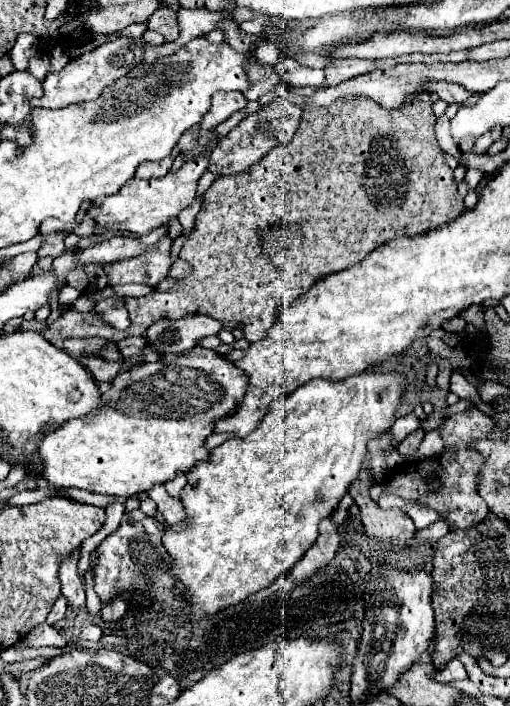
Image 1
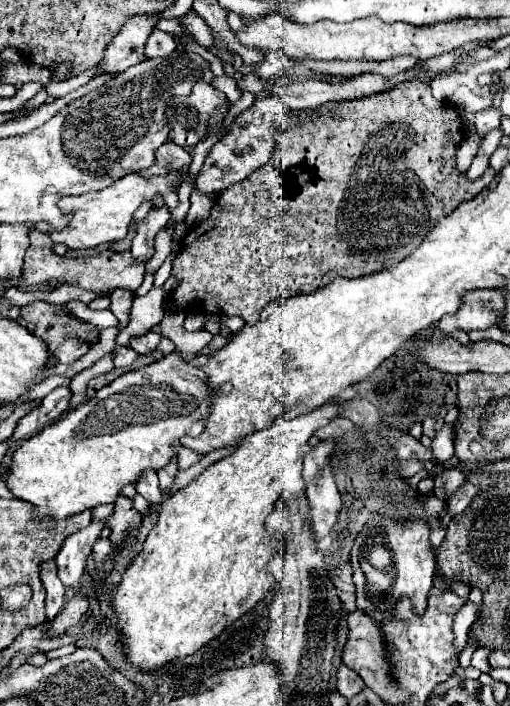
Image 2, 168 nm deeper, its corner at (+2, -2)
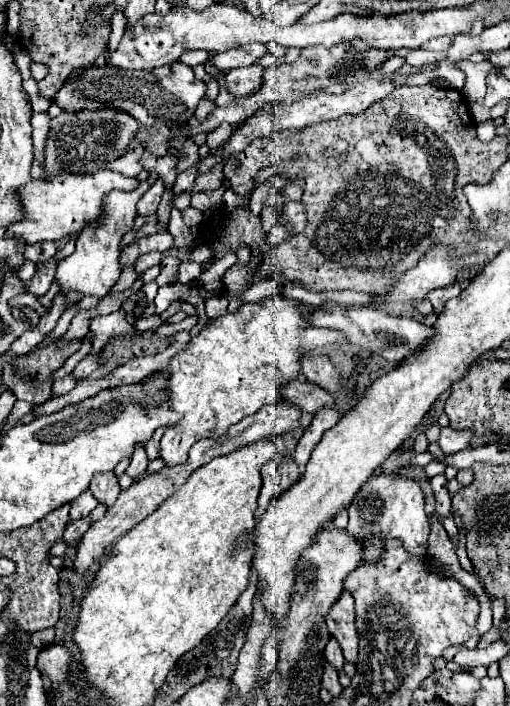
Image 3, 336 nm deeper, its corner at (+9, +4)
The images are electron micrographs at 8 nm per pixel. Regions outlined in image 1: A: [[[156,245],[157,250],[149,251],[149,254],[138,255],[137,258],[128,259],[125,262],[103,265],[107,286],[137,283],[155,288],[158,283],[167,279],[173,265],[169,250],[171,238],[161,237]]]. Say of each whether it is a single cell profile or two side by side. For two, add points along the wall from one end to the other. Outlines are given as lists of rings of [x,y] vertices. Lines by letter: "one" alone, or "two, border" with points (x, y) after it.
A: one

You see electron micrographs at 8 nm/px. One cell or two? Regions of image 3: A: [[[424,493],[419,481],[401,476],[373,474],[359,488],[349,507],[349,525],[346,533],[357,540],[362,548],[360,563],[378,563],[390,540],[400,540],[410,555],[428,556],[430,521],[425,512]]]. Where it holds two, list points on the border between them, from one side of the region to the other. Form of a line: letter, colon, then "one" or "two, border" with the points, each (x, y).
A: one

